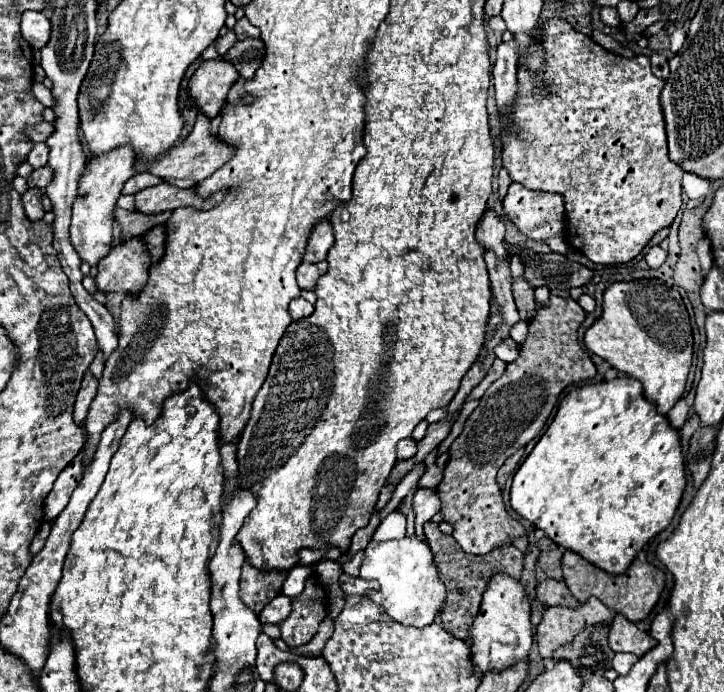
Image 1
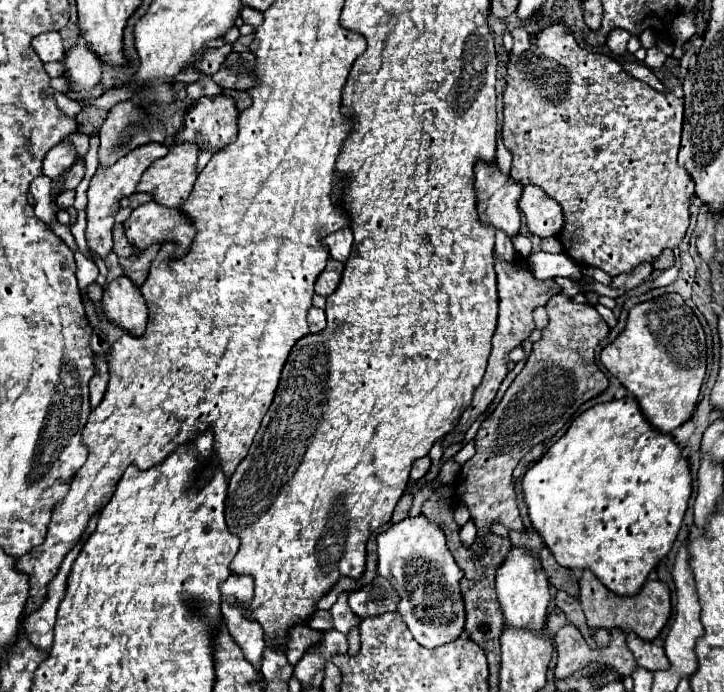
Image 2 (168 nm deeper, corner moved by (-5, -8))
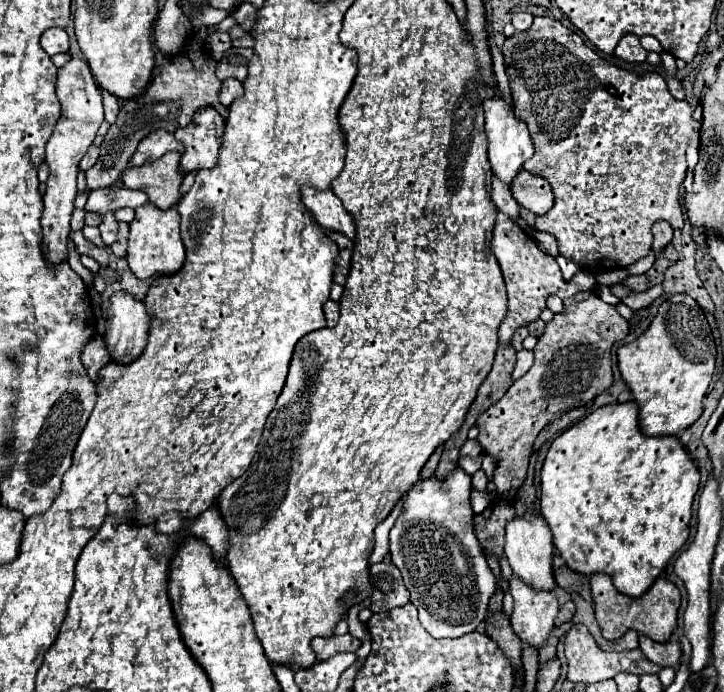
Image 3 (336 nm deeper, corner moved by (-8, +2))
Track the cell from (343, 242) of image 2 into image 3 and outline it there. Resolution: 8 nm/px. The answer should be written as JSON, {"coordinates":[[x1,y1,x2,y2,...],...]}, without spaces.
{"coordinates":[[305,186,303,204,323,228,339,230,339,234,347,234,347,238,355,240,355,220,347,214,341,200,331,190,313,190]]}

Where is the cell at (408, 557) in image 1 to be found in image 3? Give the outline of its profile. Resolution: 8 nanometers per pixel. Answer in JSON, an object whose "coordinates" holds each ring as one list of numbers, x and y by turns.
{"coordinates":[[459,466,441,482,437,478,417,480,405,494,401,514,389,532,389,552,393,564,401,570,405,586,411,594,411,604,419,610,419,620,433,638,459,638,461,634,473,632,485,620,489,598,495,592,495,576,487,568,485,554,473,534,469,492,471,476]]}

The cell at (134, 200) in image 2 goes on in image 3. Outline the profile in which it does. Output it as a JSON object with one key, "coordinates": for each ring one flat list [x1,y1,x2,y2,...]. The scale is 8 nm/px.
{"coordinates":[[119,188,119,190,91,190,85,208,97,214,105,214,109,210,119,210,123,206,139,208,147,202,147,194,143,190,131,190,131,188]]}

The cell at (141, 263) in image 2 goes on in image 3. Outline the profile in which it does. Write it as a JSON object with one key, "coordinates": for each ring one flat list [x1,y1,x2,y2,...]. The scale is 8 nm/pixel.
{"coordinates":[[119,258,117,260,117,272,119,272,119,280,121,280,121,288,129,294,133,294,137,300,143,300,145,294,147,294,147,288,151,286,153,278,147,278,147,280,141,280,141,278,135,278,135,274,131,274,131,268,127,266,127,260,125,258]]}

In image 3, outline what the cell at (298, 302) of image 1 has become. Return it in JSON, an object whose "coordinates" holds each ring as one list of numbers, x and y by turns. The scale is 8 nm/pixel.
{"coordinates":[[327,300,323,304,323,312,325,312,325,318,327,318,327,326,335,326,337,320,339,320,339,304,333,302,333,300]]}

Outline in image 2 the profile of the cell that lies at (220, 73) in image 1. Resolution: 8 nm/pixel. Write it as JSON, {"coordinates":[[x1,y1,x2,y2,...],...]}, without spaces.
{"coordinates":[[218,96,216,100,198,100,184,118,182,130,174,136,176,144,192,142,200,150,218,152,226,144,236,140,236,106,230,96]]}

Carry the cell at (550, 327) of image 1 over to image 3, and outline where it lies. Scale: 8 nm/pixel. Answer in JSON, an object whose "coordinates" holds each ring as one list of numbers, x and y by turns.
{"coordinates":[[579,292,563,300,563,312,547,322,543,336,535,346,535,362,525,376,515,380,505,396,477,418,479,444,483,452,497,458,491,482,497,486,497,496,511,500,521,488,531,458,535,436,553,420,569,410,589,404,613,384,611,348,629,332,627,320,615,306,599,300,595,292]]}

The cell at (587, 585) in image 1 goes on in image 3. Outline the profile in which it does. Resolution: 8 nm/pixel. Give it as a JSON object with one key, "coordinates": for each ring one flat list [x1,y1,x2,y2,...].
{"coordinates":[[591,574,591,594,593,594,593,606,595,606,595,618,601,628,601,636,605,640,621,638,627,630,635,630,639,634,645,634,653,638,655,642,667,642,671,632,677,626,677,610,681,604,681,594,677,586,671,580,657,578,653,586,639,598,631,598,627,594,621,594,611,578,607,574]]}

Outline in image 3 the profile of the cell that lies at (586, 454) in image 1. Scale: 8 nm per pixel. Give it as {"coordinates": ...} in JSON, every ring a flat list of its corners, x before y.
{"coordinates":[[633,400,627,402,615,402,615,404,607,404,597,408,595,412,591,412,589,416,585,416,583,420,579,420,577,424,573,424,571,428,567,428,559,438,555,438,547,450,543,468,541,468,541,514,545,518,545,522,549,524,551,532,553,532,553,544,559,550,559,554,565,558,565,562,569,564,571,570,581,572,581,574,595,574,595,572,603,572,609,574,615,588,627,596,641,596,643,592,649,590,649,586,655,582,655,578,661,574,661,570,667,566,667,562,671,560,671,556,687,542,689,538,689,520,691,520,691,504,693,498,699,490,699,470,697,466,691,462,685,446,679,442,677,436,645,436,641,432,639,426,639,406]]}

